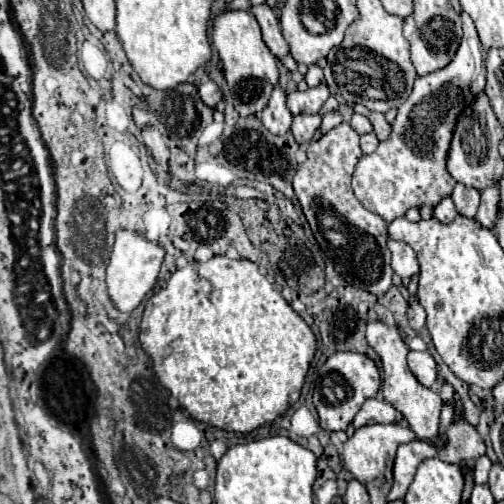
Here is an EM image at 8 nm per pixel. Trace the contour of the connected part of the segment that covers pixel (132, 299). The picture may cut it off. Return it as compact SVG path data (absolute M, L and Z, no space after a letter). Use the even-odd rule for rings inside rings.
M128 230L116 232L116 242L106 268L106 284L108 284L108 296L120 312L132 312L144 300L144 296L154 288L158 270L162 266L162 258L164 258L164 248L160 248L158 244L148 242L136 232Z

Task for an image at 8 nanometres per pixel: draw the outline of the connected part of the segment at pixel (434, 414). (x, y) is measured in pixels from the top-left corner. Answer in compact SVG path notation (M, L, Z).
M370 322L368 328L366 328L366 340L368 340L368 344L374 348L374 352L382 360L382 394L384 394L384 400L390 402L398 412L404 414L404 418L408 420L410 430L420 440L426 440L426 442L442 446L442 438L440 438L440 408L442 408L442 398L440 398L438 392L422 386L414 378L414 374L408 370L408 364L406 364L408 346L404 344L400 330L396 326L390 328L384 322Z

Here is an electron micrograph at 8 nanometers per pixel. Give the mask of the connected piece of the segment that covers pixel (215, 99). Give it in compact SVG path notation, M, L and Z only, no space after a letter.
M204 80L200 86L198 86L198 94L202 98L202 102L210 108L214 108L220 100L222 100L222 92L220 88L212 82L212 80Z

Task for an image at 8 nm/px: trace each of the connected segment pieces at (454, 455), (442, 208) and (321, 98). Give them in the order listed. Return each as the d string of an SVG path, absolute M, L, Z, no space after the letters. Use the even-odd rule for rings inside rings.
M454 392L454 420L446 430L446 440L444 446L438 450L438 458L450 464L456 464L462 468L462 464L466 464L468 468L474 468L476 460L486 454L486 444L482 440L482 436L478 434L478 430L466 420L466 418L458 418L462 414L462 402L460 396Z
M444 198L444 200L434 208L432 216L434 216L434 218L438 218L438 222L442 222L442 224L452 222L452 220L458 216L458 212L456 212L456 208L454 208L452 198Z
M320 84L316 88L308 88L304 92L300 92L300 90L290 92L286 96L286 104L294 116L296 114L316 114L328 96L330 96L330 92L328 92L326 84Z

